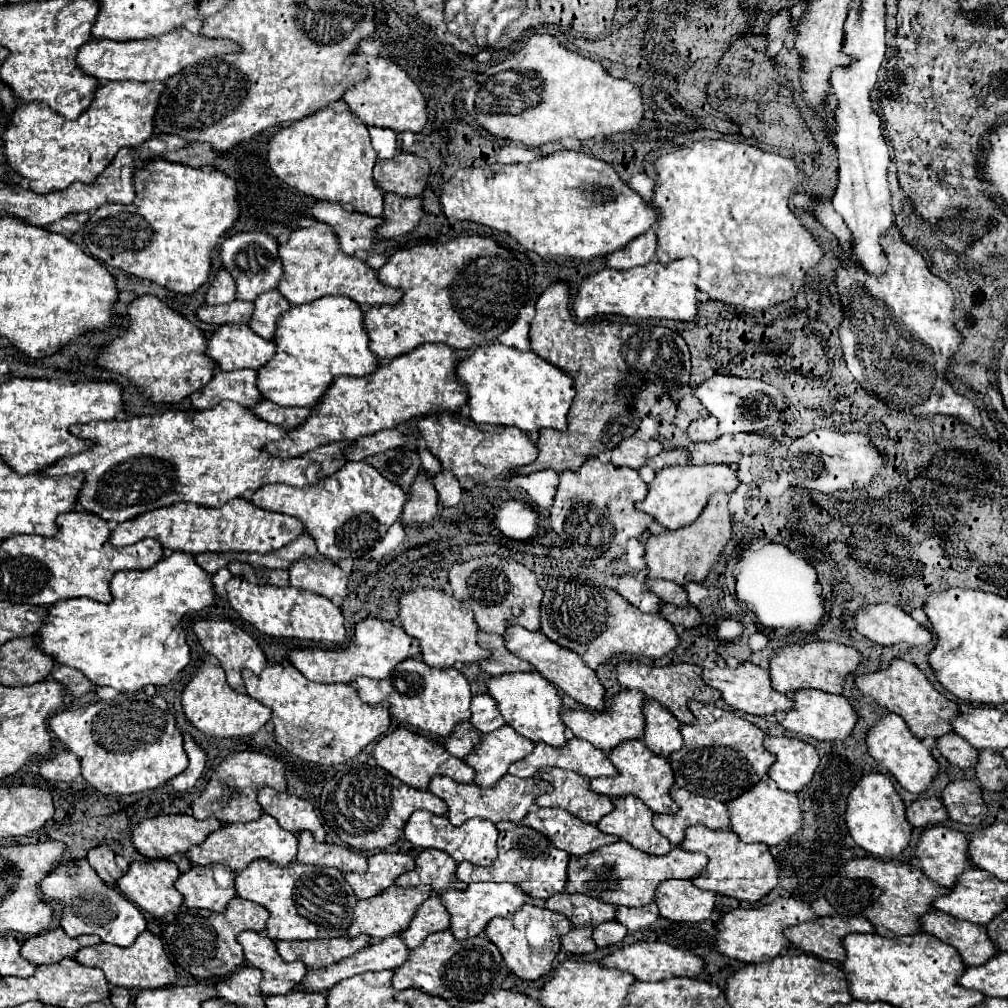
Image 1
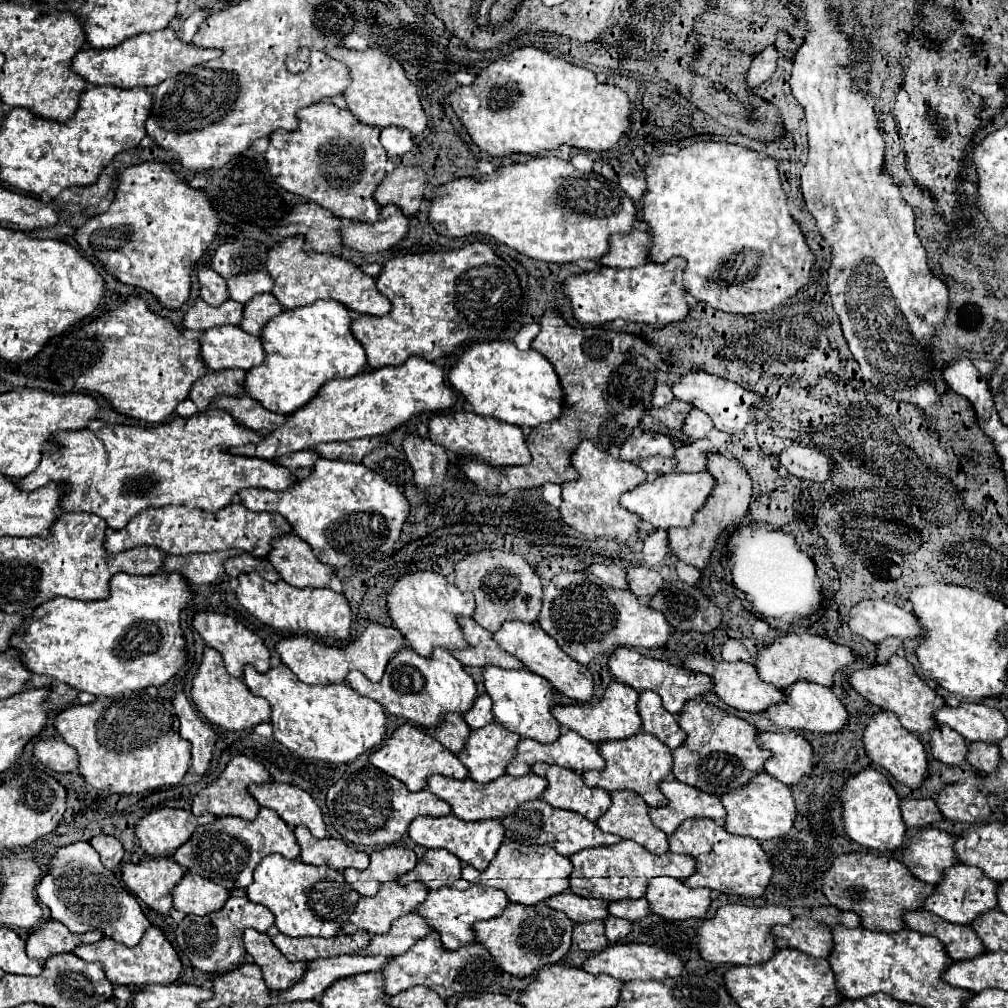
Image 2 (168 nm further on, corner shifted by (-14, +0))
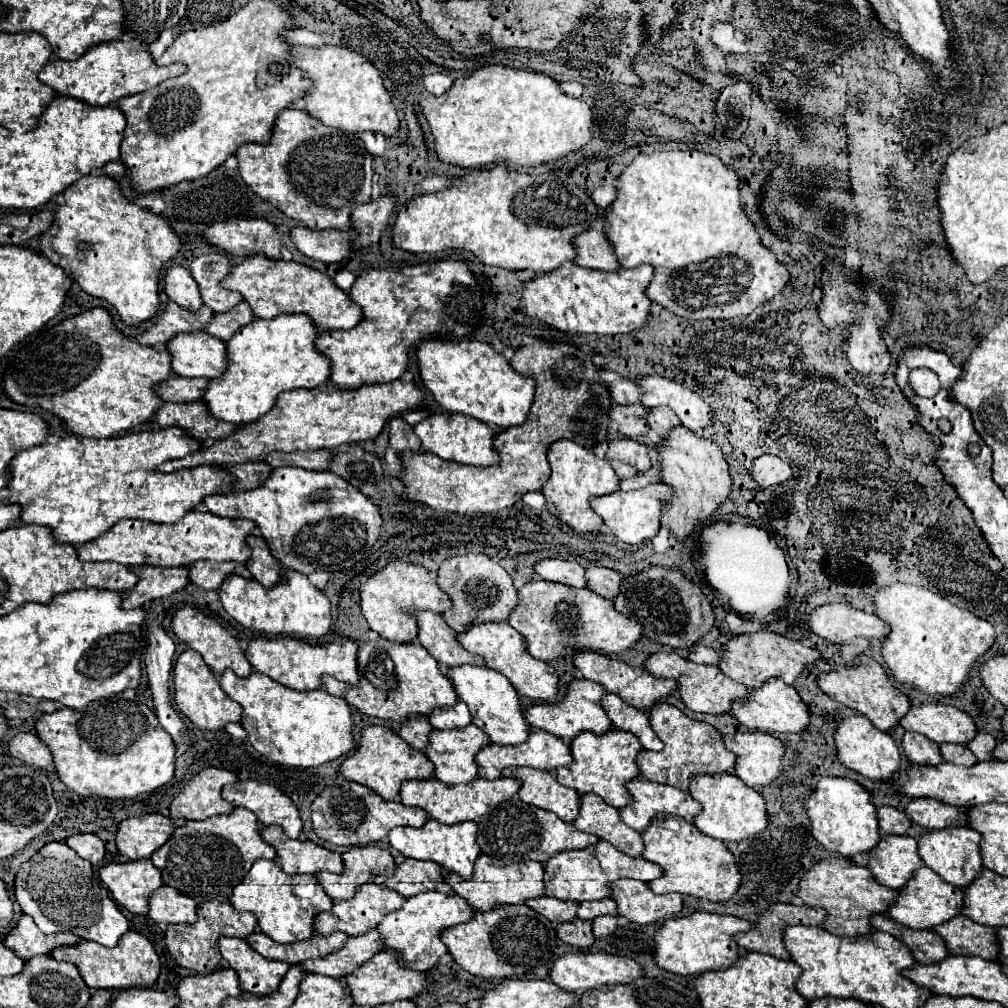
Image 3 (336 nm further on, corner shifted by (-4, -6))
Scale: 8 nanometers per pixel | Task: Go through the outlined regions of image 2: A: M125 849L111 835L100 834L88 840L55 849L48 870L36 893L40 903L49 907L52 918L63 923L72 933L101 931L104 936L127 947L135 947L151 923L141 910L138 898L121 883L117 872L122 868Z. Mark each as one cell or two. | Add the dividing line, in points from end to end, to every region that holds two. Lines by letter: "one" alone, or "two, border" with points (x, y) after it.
A: two, border (88, 842), (99, 855), (100, 862), (116, 872)

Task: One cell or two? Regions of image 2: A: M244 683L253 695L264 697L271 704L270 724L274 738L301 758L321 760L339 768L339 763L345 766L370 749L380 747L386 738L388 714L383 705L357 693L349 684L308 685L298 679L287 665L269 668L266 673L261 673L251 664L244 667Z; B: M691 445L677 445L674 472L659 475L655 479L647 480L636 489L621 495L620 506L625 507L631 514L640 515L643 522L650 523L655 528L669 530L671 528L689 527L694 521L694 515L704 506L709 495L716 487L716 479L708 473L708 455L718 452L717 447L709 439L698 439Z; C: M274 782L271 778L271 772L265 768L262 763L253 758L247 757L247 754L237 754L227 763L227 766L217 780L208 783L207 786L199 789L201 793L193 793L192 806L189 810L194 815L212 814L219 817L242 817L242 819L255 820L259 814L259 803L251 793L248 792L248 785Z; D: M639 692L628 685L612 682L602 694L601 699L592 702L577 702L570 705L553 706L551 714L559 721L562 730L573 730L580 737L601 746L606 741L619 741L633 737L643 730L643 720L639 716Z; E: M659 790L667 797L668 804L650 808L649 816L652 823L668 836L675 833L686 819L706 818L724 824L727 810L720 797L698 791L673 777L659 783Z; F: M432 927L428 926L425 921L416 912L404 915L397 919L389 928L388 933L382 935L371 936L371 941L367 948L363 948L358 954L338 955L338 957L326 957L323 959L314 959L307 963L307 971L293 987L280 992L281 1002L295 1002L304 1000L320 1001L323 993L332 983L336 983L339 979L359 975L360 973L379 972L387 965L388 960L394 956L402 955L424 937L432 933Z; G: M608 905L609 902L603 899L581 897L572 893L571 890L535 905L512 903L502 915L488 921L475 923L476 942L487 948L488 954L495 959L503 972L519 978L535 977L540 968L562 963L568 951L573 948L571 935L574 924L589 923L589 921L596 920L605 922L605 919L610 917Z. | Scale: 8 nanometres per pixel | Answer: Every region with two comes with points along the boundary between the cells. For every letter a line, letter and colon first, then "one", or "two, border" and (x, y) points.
A: one
B: two, border (705, 470), (689, 472), (674, 472)
C: one
D: one
E: one
F: two, border (358, 954), (384, 954), (391, 957)
G: two, border (544, 901), (552, 908), (563, 912), (573, 924)

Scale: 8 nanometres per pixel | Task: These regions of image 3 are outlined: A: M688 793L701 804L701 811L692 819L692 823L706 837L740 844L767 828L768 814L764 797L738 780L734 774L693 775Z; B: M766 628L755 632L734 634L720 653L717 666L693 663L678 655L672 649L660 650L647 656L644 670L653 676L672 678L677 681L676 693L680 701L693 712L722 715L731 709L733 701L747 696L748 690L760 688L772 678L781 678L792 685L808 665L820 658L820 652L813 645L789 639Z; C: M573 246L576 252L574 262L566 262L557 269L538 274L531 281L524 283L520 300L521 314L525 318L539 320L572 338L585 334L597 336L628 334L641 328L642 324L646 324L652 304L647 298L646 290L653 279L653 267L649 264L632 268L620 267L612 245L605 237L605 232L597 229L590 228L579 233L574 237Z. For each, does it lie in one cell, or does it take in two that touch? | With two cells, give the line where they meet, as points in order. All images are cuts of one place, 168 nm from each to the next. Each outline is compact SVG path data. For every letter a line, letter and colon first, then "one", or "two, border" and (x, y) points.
A: one
B: two, border (715, 666), (732, 678), (748, 689)
C: two, border (574, 262), (579, 266), (596, 270), (612, 270), (620, 267)

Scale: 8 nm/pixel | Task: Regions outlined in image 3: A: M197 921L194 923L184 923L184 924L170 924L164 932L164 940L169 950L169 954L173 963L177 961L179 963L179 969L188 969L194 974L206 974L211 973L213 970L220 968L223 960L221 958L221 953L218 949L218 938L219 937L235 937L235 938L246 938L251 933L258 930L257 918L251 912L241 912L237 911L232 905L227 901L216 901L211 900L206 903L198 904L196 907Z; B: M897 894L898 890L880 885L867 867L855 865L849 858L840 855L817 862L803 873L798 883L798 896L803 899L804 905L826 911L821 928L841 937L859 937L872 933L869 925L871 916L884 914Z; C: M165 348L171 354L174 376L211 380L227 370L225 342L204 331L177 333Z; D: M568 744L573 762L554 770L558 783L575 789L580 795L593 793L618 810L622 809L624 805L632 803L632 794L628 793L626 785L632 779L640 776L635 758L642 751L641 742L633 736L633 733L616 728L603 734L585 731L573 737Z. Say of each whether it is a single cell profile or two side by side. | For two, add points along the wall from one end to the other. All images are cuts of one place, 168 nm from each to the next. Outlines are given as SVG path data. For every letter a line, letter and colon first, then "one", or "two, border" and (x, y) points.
A: one
B: one
C: one
D: one

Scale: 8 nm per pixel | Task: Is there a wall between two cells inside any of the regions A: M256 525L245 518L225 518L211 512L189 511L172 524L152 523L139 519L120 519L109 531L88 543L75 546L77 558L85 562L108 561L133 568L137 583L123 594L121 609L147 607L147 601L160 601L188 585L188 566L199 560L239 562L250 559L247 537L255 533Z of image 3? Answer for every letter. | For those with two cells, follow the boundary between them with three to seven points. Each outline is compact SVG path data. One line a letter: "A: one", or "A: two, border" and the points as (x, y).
A: two, border (187, 567), (163, 567), (142, 564), (133, 568)

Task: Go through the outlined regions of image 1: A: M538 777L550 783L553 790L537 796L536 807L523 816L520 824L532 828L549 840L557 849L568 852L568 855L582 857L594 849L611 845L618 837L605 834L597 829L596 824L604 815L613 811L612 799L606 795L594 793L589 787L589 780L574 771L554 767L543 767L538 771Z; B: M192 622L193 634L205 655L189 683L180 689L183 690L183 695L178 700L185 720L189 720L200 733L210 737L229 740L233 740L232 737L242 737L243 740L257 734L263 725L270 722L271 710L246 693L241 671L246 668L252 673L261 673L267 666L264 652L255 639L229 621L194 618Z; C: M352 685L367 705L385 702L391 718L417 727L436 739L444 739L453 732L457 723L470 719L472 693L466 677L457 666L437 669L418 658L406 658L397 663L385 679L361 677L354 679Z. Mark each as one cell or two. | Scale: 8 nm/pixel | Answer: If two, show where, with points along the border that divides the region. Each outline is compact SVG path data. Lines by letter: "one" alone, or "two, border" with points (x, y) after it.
A: two, border (536, 806), (563, 808), (585, 822), (595, 825)
B: two, border (205, 653), (211, 654), (218, 661), (226, 681), (235, 690), (245, 692)
C: one

